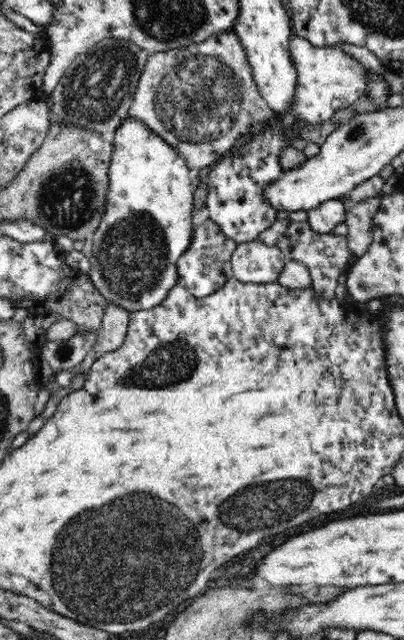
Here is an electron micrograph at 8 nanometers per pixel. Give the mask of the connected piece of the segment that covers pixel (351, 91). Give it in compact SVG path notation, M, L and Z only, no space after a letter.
M294 36L290 43L293 65L297 69L297 84L292 104L294 119L300 123L319 124L327 122L339 110L351 106L368 90L373 72L363 67L340 47L313 46L307 39Z

